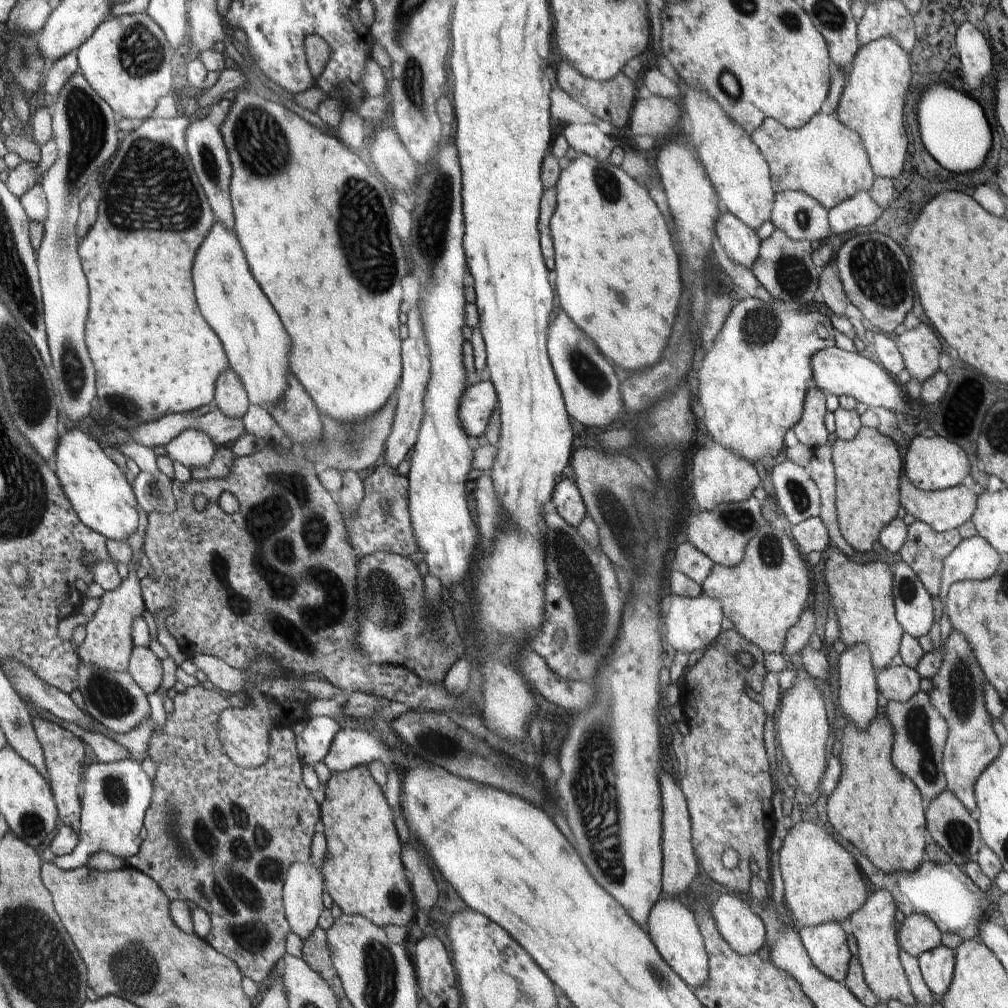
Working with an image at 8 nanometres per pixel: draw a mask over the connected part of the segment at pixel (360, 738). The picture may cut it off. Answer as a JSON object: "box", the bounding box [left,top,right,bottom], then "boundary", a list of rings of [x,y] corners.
{"box":[323,730,411,844],"boundary":[[[339,730],[339,732],[335,734],[335,738],[333,738],[333,744],[329,746],[327,756],[323,758],[323,764],[325,764],[331,772],[347,772],[347,770],[357,768],[357,766],[367,766],[367,764],[371,764],[373,760],[379,760],[379,762],[383,762],[383,766],[387,766],[387,788],[383,790],[385,802],[387,802],[387,806],[389,806],[389,810],[391,810],[391,818],[393,818],[393,824],[395,824],[395,830],[397,830],[399,840],[401,840],[403,844],[407,844],[407,840],[411,842],[411,834],[407,832],[407,824],[405,824],[403,812],[401,812],[399,778],[397,778],[397,774],[395,774],[395,770],[393,770],[393,766],[391,766],[391,758],[389,758],[387,748],[383,746],[383,740],[371,736],[369,732],[361,732],[361,730]]]}

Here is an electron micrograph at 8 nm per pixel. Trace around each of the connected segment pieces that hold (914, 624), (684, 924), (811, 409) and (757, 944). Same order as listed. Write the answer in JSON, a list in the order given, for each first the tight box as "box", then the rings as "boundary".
[{"box":[891,562,933,638],"boundary":[[[905,562],[893,564],[891,572],[893,572],[891,592],[893,592],[895,620],[905,630],[905,634],[913,638],[927,636],[933,624],[931,596]]]},{"box":[647,898,709,988],"boundary":[[[661,898],[651,910],[647,918],[647,934],[659,956],[669,964],[669,968],[691,988],[699,988],[709,980],[709,956],[703,946],[703,938],[699,926],[695,922],[695,914],[689,912],[677,898]]]},{"box":[791,388,827,450],"boundary":[[[807,388],[803,402],[803,416],[791,428],[795,438],[809,450],[817,450],[827,444],[827,430],[823,426],[825,416],[825,392],[819,388]]]},{"box":[711,892,765,956],"boundary":[[[723,892],[711,906],[711,916],[719,936],[735,954],[751,956],[765,946],[765,926],[761,918],[735,892]]]}]

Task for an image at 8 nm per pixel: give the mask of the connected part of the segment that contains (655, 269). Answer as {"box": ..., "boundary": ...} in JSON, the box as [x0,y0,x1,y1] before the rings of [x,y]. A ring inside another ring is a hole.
{"box":[549,154,681,374],"boundary":[[[587,154],[563,162],[555,186],[555,200],[549,236],[555,250],[555,290],[561,310],[565,310],[571,322],[595,342],[599,352],[613,366],[619,366],[627,374],[649,368],[667,346],[681,296],[677,256],[657,206],[619,166],[609,164],[609,160],[597,162]]]}

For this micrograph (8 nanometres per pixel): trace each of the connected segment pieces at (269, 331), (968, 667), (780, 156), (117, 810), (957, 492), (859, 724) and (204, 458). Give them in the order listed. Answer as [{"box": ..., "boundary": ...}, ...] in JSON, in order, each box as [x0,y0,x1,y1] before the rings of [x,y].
[{"box":[191,222,291,414],"boundary":[[[221,222],[213,224],[199,250],[195,252],[191,280],[195,288],[197,308],[203,320],[223,344],[229,370],[233,370],[243,382],[249,404],[259,406],[269,414],[289,388],[287,358],[291,350],[291,340],[271,302],[265,298],[263,290],[249,272],[245,252],[241,250],[235,232],[223,228]]]},{"box":[929,630,1001,820],"boundary":[[[951,630],[945,644],[943,644],[943,660],[937,670],[937,674],[931,680],[931,692],[929,702],[937,710],[937,714],[947,722],[947,742],[943,748],[943,774],[947,782],[947,792],[953,792],[957,800],[965,806],[965,810],[971,814],[973,820],[979,818],[979,808],[975,804],[973,786],[981,772],[999,756],[1001,748],[993,728],[991,728],[991,714],[985,708],[985,674],[981,672],[981,666],[977,664],[977,658],[973,656],[965,636],[961,632]]]},{"box":[751,112,875,212],"boundary":[[[819,112],[799,130],[789,130],[777,120],[765,118],[763,124],[751,132],[751,140],[769,166],[769,180],[775,194],[803,192],[829,212],[857,192],[869,192],[873,186],[875,174],[859,134],[843,126],[835,114],[827,116]]]},{"box":[51,760,153,870],"boundary":[[[119,760],[115,764],[91,764],[81,774],[81,828],[77,832],[77,846],[71,854],[55,858],[51,864],[61,870],[75,870],[87,866],[87,860],[93,854],[111,854],[115,858],[127,860],[139,852],[141,840],[139,830],[143,826],[145,812],[151,804],[153,782],[145,776],[139,762]]]},{"box":[899,476,977,534],"boundary":[[[905,476],[899,478],[899,506],[909,516],[913,516],[915,522],[923,522],[939,534],[949,532],[949,530],[957,530],[957,526],[971,520],[975,504],[977,504],[977,492],[971,492],[965,486],[955,486],[955,488],[941,490],[941,492],[923,492],[919,488],[913,488]]]},{"box":[837,644,877,730],"boundary":[[[857,644],[849,650],[845,650],[839,656],[837,662],[837,698],[839,698],[839,706],[843,710],[843,718],[847,718],[847,722],[855,724],[855,728],[859,730],[867,730],[871,720],[875,718],[875,710],[877,710],[877,682],[875,682],[875,674],[877,670],[871,666],[871,652],[865,644]]]},{"box":[163,428,217,470],"boundary":[[[191,428],[179,434],[177,438],[173,438],[169,444],[165,444],[163,450],[165,450],[165,456],[173,460],[175,466],[199,470],[211,464],[217,446],[207,434],[199,432],[197,428]]]}]

